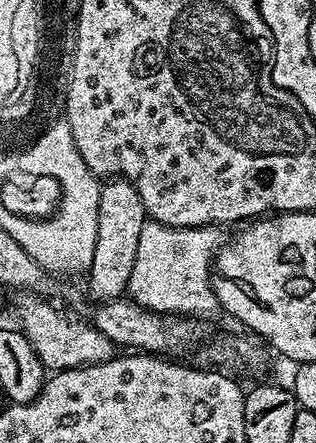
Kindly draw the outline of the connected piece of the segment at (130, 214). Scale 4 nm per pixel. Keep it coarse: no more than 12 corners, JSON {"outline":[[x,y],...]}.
{"outline":[[129,180],[101,185],[95,254],[97,300],[126,295],[143,198]]}

